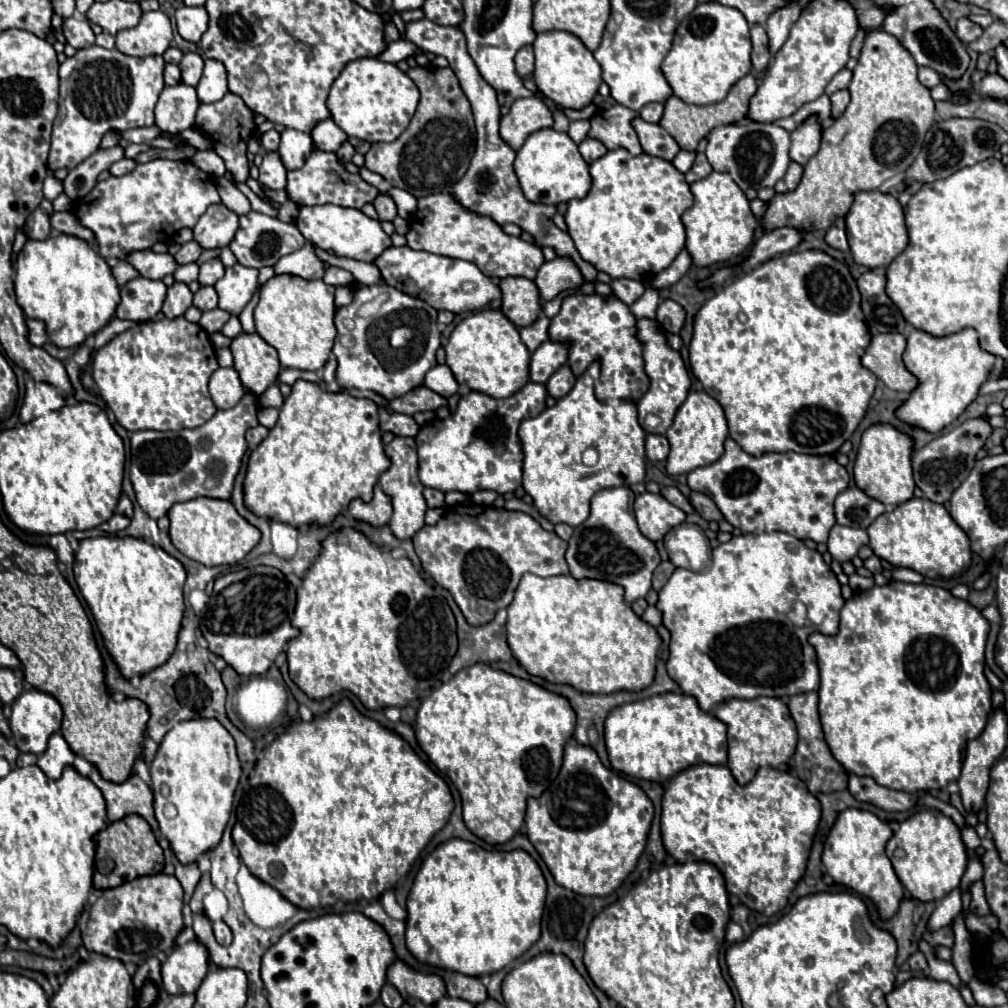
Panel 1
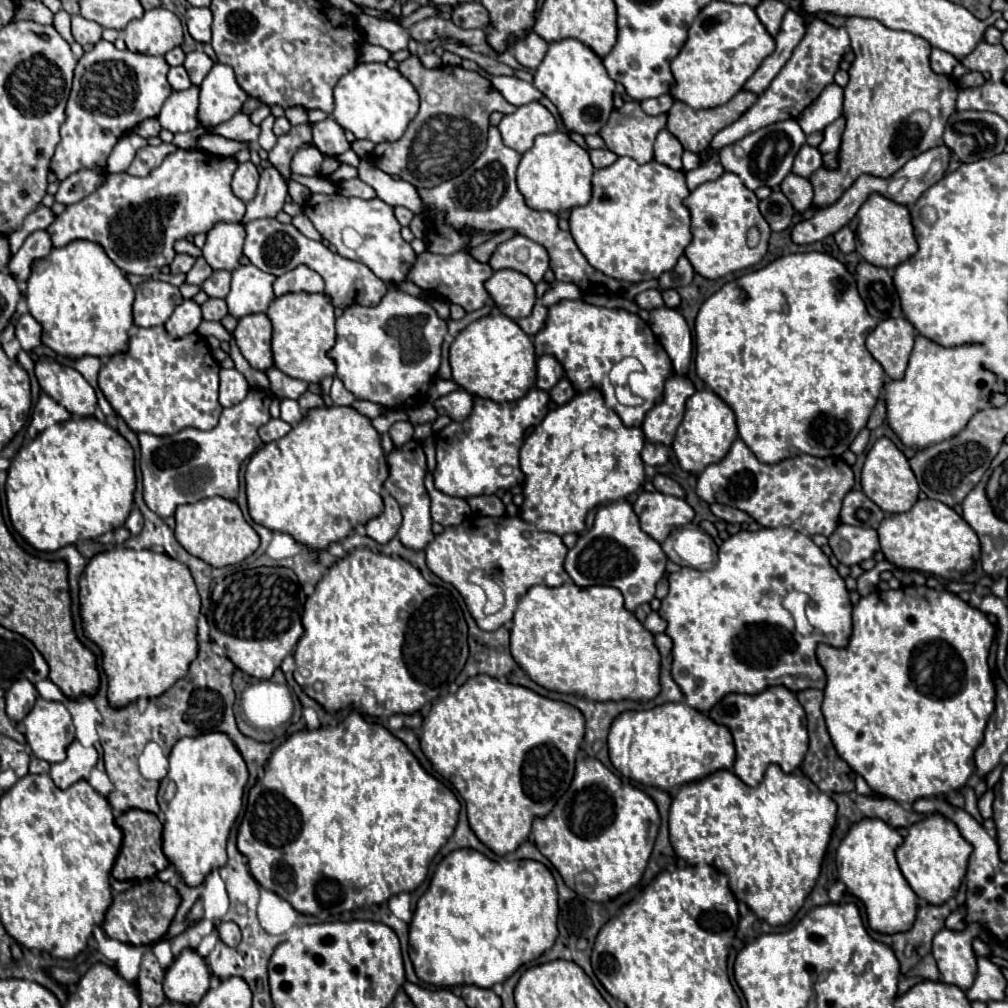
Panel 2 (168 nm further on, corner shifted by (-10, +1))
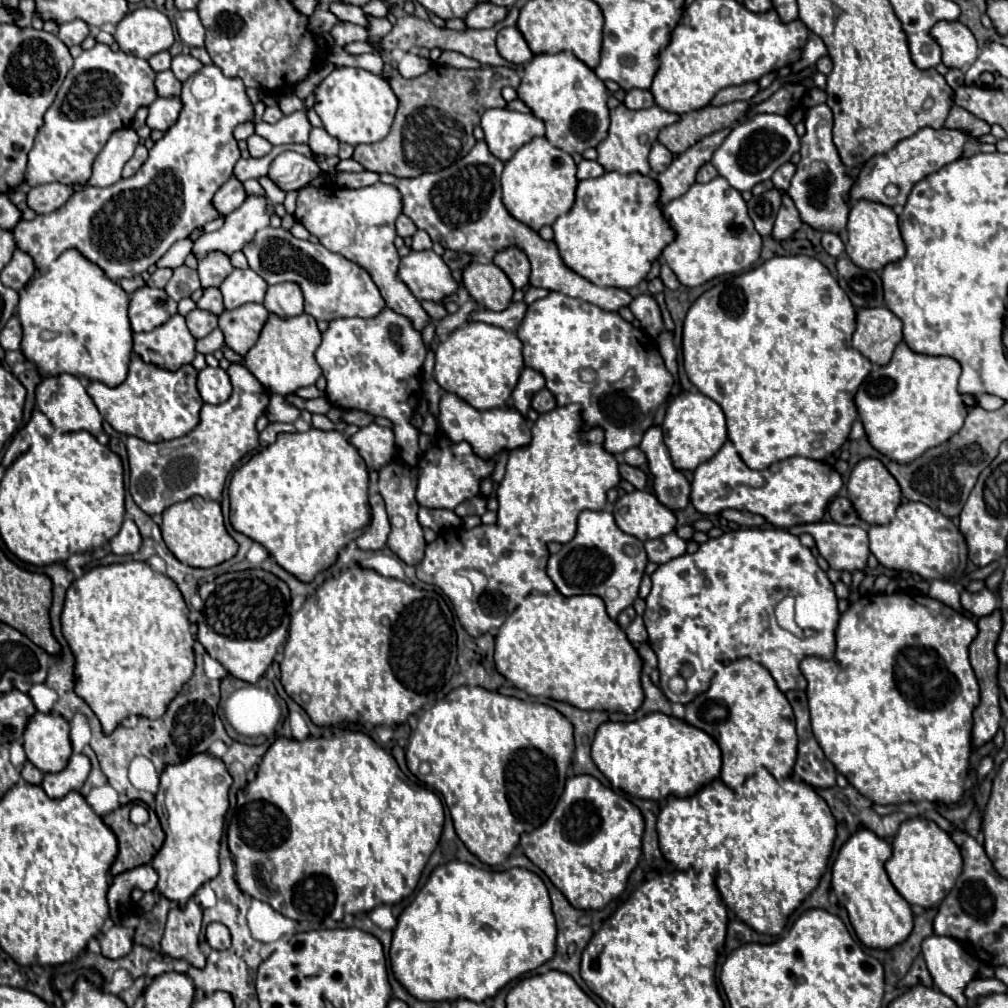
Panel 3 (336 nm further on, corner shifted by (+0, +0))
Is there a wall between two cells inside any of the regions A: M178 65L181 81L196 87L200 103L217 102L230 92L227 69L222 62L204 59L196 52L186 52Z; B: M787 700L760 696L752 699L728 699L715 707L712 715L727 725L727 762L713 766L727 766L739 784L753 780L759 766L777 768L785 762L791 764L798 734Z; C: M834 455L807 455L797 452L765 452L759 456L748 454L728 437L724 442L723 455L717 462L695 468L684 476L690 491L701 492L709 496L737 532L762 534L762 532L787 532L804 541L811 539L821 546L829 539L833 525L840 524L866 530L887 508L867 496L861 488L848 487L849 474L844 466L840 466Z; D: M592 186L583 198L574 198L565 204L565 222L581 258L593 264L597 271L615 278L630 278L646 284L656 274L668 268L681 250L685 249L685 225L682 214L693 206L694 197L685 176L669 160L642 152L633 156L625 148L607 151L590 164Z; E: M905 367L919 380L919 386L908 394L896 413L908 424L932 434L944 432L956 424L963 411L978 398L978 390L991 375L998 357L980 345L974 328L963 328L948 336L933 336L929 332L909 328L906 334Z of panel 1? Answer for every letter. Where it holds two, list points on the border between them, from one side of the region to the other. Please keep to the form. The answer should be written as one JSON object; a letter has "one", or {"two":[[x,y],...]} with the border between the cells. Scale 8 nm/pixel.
{"A":{"two":[[204,59],[202,73],[196,87]]},"B":"one","C":{"two":[[848,487],[834,499],[833,508],[836,523]]},"D":"one","E":"one"}

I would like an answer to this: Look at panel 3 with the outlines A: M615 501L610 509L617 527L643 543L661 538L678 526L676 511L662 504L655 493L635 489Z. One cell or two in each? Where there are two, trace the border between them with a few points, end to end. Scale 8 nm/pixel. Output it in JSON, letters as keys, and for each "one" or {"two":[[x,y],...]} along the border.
{"A":"one"}

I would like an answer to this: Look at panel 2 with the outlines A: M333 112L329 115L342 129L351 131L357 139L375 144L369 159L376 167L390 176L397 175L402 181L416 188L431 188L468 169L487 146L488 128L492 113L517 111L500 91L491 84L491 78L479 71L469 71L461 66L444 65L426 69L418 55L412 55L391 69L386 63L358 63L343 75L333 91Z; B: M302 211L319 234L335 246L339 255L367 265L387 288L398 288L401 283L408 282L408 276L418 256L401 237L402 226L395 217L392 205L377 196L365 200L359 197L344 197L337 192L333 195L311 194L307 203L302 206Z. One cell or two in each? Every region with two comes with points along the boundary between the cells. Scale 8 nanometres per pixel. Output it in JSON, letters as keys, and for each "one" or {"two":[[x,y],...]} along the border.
{"A":{"two":[[395,70],[412,84],[419,99],[418,110],[397,139],[375,144]]},"B":"one"}

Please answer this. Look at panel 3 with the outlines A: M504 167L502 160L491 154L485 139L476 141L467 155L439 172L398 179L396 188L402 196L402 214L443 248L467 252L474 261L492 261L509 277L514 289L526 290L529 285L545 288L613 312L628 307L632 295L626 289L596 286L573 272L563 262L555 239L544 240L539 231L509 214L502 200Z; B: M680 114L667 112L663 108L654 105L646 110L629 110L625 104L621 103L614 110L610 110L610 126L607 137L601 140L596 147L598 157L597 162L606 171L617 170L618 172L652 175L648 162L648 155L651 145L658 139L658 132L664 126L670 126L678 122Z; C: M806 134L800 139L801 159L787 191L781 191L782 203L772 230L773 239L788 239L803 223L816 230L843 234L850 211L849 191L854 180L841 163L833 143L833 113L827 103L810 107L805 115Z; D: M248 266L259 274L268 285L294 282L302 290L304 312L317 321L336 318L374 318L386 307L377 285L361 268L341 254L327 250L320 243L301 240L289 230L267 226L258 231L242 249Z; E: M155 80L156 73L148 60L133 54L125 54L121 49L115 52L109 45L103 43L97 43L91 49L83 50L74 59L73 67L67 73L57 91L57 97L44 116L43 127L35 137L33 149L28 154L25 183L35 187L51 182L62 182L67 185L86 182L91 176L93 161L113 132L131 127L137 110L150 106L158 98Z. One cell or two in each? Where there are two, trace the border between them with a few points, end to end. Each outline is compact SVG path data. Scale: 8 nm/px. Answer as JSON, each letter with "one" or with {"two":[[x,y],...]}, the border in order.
{"A":{"two":[[492,260],[491,258],[503,247],[516,245],[525,254],[530,263],[530,284]]},"B":"one","C":{"two":[[787,191],[786,193],[794,203],[803,222]]},"D":"one","E":"one"}

